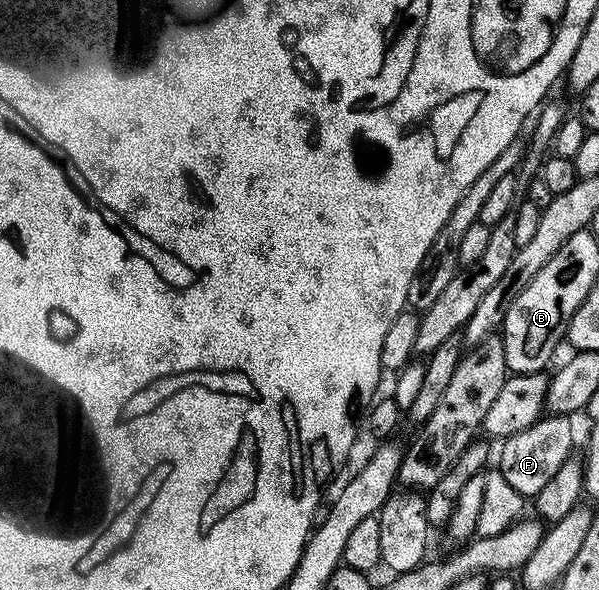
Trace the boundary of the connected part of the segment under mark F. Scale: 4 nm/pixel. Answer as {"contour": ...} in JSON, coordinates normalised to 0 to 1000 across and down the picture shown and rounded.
{"contour":[[[913,703],[898,712],[893,720],[880,729],[856,736],[838,749],[840,763],[833,768],[830,793],[843,805],[850,825],[863,832],[876,846],[891,844],[930,805],[930,792],[943,785],[943,778],[955,773],[953,761],[953,720],[945,705]]]}

